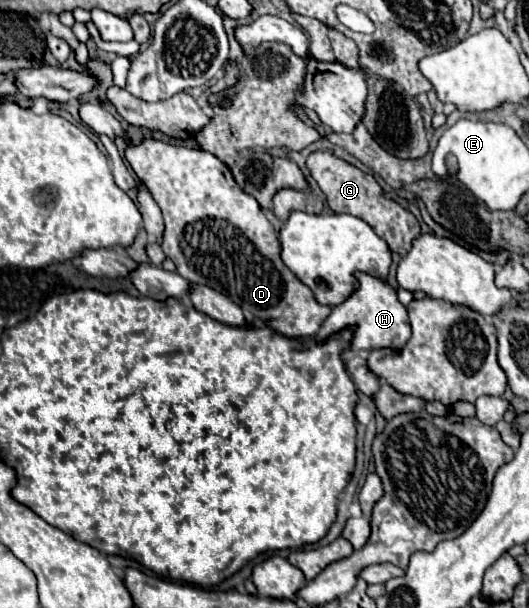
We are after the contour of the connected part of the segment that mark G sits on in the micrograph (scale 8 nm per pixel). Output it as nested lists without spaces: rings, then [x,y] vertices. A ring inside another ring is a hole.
[[[320,149],[320,151],[310,153],[306,159],[306,167],[308,167],[310,175],[314,177],[314,181],[320,185],[320,189],[326,195],[328,205],[334,213],[348,213],[348,215],[360,217],[374,229],[374,233],[380,239],[386,241],[386,245],[392,253],[396,253],[400,257],[404,257],[408,253],[408,249],[412,247],[412,241],[420,235],[418,219],[410,211],[406,211],[402,205],[398,205],[394,199],[384,197],[384,191],[382,191],[380,183],[374,179],[374,175],[360,171],[358,167],[350,165],[348,161],[344,161],[330,149]]]

